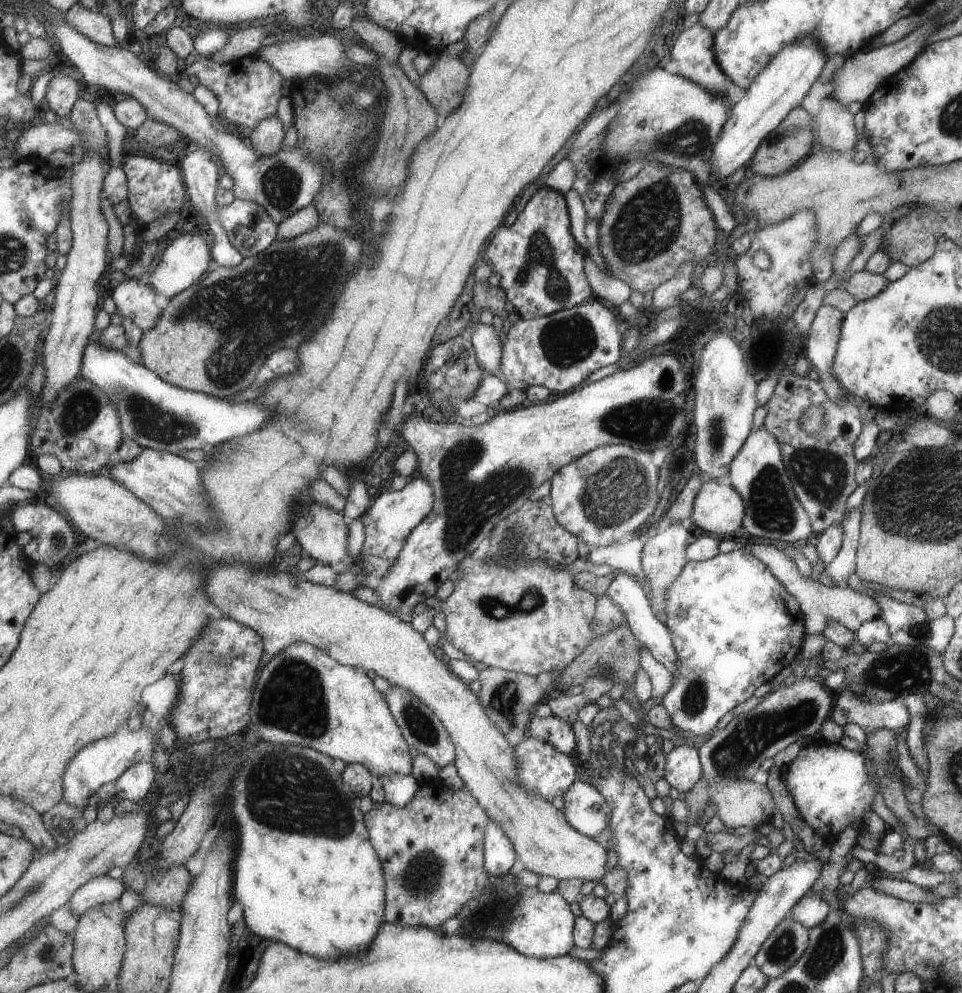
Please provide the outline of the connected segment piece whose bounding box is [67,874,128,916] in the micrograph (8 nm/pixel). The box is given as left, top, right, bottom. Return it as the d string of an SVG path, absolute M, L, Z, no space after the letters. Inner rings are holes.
M109 874L101 875L93 878L87 884L84 884L73 896L68 900L73 914L83 916L91 907L112 903L125 894L128 890L128 884L124 876L111 878Z

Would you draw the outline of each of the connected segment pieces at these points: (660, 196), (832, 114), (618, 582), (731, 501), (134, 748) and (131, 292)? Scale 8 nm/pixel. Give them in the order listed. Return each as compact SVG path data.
M654 160L643 164L635 176L613 188L597 222L598 248L603 257L604 270L627 284L631 292L643 294L669 280L683 262L693 263L693 266L704 265L701 260L711 254L715 244L715 222L711 212L705 208L706 204L697 200L703 200L703 194L692 173L660 165Z
M823 97L816 115L817 138L819 148L832 151L845 151L855 144L857 138L854 116L847 106L834 101L834 98Z
M623 571L611 573L611 580L604 592L626 616L625 622L629 626L632 635L645 647L650 650L651 656L662 664L670 673L677 670L674 663L676 654L671 644L670 634L667 627L653 614L647 600L647 596L642 589L642 584L636 579L636 576L628 575Z
M707 481L701 483L693 499L690 518L695 526L714 537L730 537L744 516L744 499L731 486Z
M140 726L136 732L122 728L112 737L101 739L81 749L79 754L69 761L64 774L65 802L83 810L87 806L89 796L93 796L101 786L113 784L137 760L149 756L157 738L159 736L155 734L154 726L149 726L148 730Z
M124 279L113 290L113 298L117 312L125 315L137 325L141 332L149 330L160 318L160 310L153 301L155 291L145 282Z

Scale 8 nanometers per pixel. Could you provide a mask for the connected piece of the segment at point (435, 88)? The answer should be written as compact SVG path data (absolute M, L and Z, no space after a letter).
M463 39L460 41L449 43L442 54L437 53L433 66L420 75L420 91L435 110L447 106L447 102L451 102L451 110L457 108L466 93L470 69L457 58L467 47Z

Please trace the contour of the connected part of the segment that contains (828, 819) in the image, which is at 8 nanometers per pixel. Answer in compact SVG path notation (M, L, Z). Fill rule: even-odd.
M839 743L804 744L787 764L784 784L799 816L827 845L850 824L862 828L862 817L871 810L871 801L879 786L869 781L865 754L844 749Z

